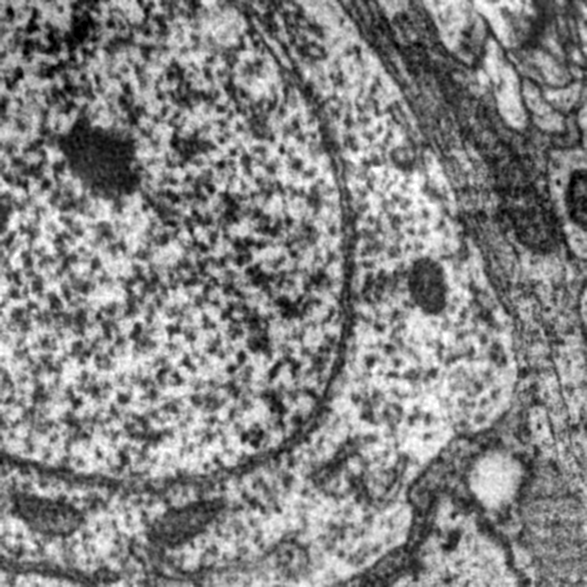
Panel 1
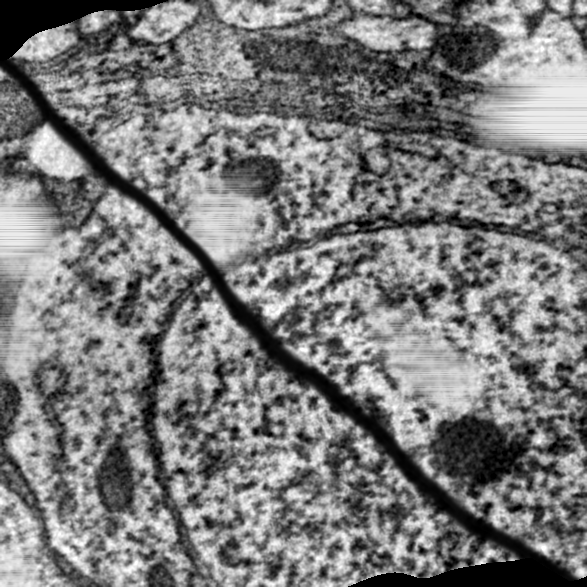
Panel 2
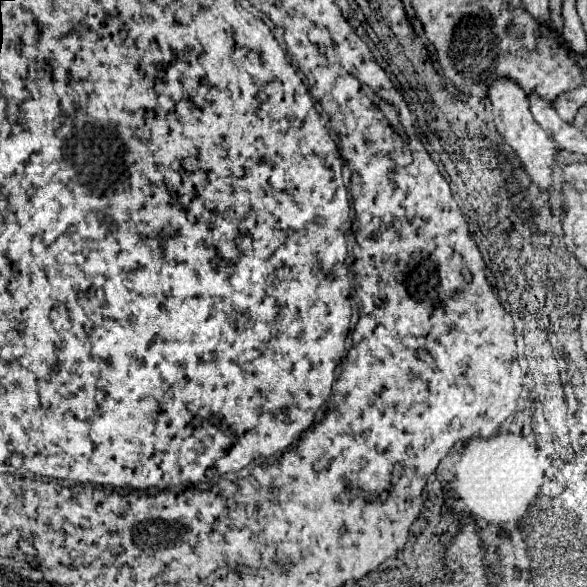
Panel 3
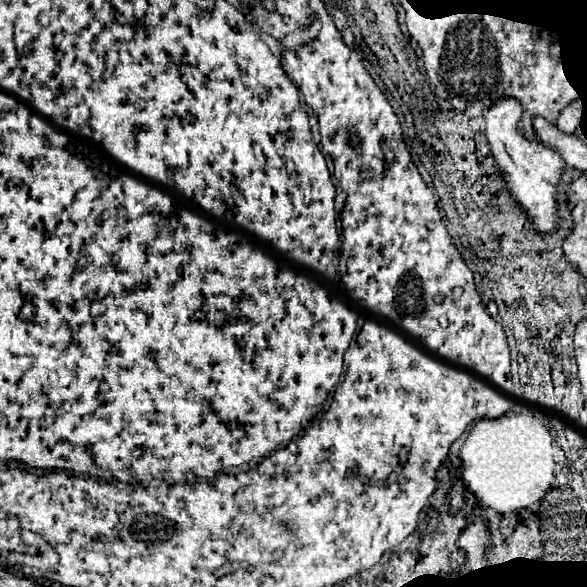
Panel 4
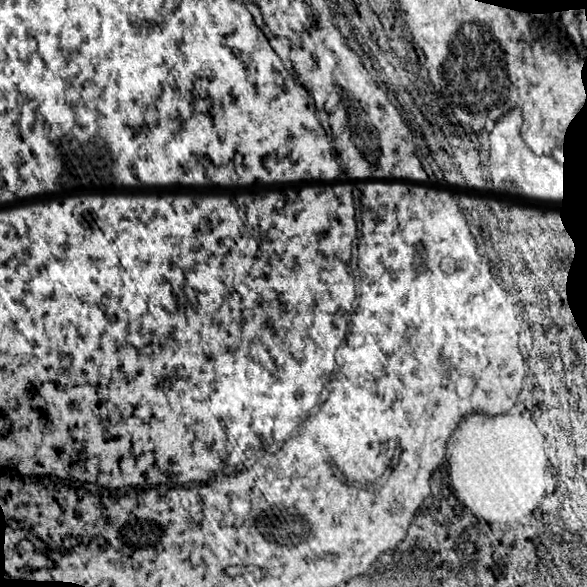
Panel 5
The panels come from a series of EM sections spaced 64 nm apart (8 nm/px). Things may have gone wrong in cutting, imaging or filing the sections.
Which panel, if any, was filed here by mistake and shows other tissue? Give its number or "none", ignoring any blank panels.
none

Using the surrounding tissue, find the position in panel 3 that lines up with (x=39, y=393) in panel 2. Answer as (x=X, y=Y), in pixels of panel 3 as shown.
(x=277, y=571)

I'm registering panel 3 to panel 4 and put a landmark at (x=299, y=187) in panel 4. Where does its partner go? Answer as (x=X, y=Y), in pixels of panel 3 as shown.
(x=310, y=167)

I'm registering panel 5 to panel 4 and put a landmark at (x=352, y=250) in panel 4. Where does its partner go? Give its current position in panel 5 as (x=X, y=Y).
(x=365, y=214)

